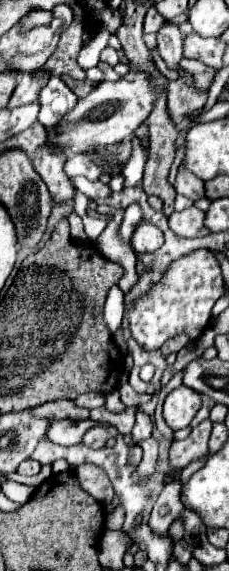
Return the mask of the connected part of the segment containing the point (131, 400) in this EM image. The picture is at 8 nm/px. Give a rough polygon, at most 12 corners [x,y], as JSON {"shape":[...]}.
{"shape":[[129,383],[118,391],[126,407],[141,405],[152,398],[138,395]]}

